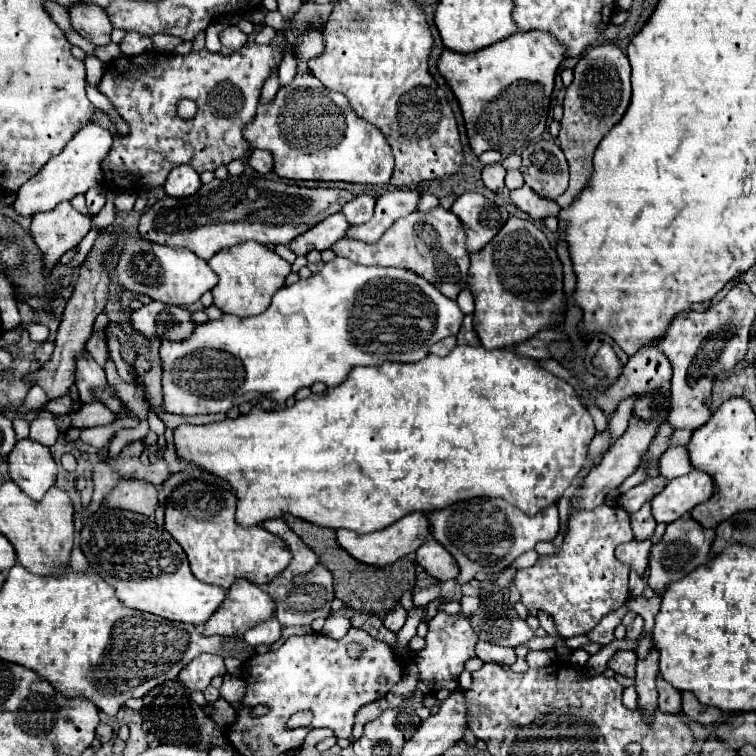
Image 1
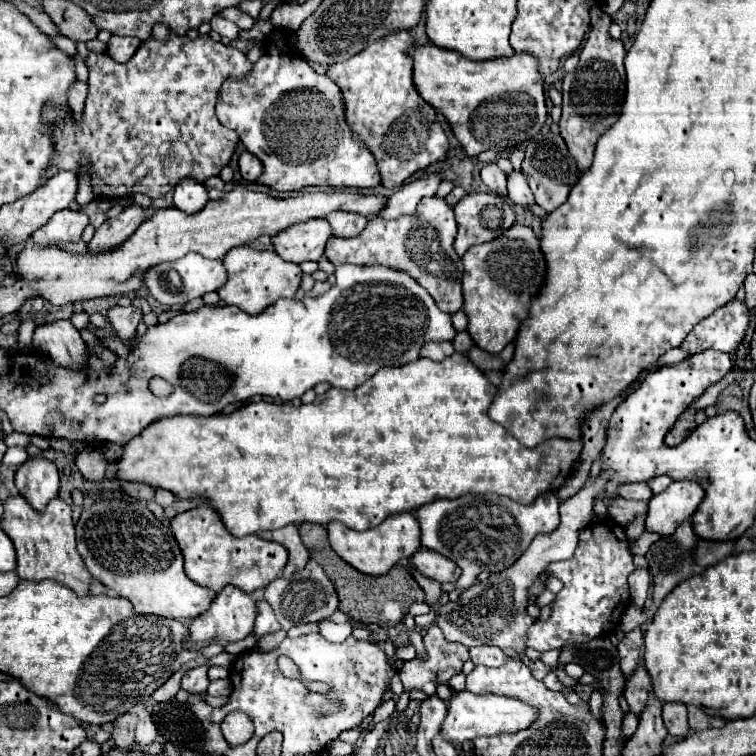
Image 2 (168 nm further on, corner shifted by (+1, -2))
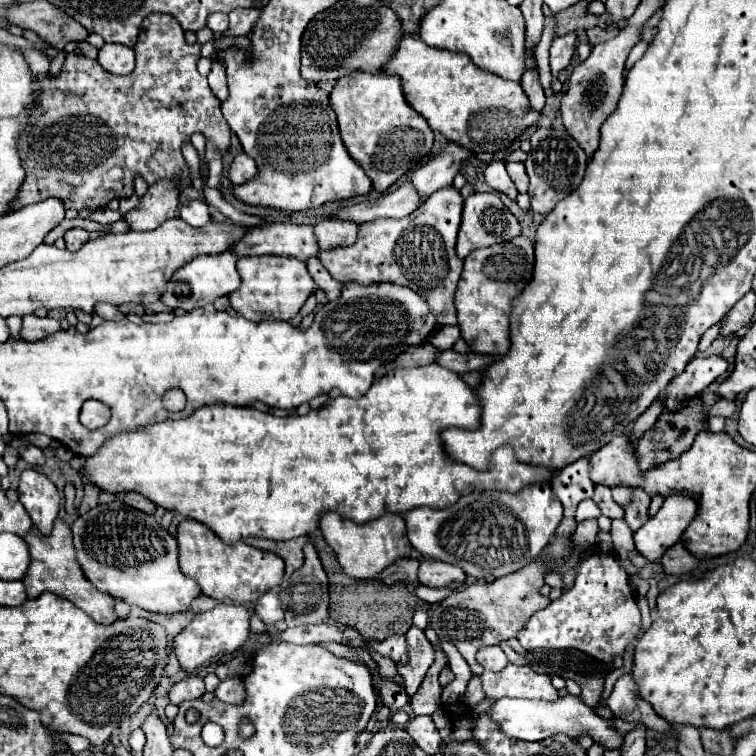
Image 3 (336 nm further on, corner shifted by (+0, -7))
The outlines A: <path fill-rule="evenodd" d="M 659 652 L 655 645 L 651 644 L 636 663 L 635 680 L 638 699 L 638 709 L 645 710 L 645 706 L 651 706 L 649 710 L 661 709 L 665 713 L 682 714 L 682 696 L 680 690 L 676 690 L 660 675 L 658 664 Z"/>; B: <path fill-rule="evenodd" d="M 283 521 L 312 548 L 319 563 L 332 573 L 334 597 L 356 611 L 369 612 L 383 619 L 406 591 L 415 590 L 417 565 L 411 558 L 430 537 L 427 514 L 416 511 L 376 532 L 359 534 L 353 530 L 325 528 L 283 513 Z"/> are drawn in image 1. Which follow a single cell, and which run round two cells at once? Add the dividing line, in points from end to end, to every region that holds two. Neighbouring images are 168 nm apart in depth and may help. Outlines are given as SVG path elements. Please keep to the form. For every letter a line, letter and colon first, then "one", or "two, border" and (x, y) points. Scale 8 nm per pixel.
A: two, border (659, 675), (654, 680), (658, 708)
B: two, border (336, 531), (336, 541), (349, 554), (365, 563), (381, 566), (403, 556), (410, 557)

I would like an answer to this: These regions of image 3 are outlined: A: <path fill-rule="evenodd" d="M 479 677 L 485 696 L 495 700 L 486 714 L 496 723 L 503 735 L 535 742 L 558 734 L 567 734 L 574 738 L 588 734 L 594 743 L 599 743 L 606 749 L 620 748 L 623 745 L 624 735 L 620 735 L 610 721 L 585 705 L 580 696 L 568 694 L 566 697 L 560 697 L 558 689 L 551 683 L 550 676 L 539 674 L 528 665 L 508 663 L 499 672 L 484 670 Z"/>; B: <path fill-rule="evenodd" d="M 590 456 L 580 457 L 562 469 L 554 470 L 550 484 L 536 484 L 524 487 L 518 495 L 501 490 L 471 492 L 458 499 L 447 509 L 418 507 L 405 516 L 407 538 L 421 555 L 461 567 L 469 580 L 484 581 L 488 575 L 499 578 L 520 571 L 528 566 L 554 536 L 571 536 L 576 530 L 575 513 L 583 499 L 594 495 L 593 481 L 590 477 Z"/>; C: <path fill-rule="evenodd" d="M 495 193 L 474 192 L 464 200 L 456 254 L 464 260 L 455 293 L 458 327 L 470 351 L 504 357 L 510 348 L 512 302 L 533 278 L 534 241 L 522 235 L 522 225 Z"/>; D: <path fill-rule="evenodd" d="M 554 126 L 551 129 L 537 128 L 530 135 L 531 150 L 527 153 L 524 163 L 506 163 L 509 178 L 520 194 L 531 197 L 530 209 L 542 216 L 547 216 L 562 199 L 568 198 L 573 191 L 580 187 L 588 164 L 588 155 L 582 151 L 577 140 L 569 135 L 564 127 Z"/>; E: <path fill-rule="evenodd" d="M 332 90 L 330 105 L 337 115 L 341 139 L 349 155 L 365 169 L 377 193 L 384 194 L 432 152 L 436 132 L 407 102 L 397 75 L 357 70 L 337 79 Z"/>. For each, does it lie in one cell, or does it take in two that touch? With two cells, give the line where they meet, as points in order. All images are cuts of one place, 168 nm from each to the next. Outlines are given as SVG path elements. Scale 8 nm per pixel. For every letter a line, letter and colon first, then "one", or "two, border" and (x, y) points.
A: two, border (560, 697), (557, 700), (551, 701), (500, 696), (495, 700)
B: two, border (550, 484), (551, 491), (560, 502), (563, 510), (562, 518), (554, 532), (555, 535)
C: two, border (521, 234), (502, 242), (477, 248), (463, 259)
D: two, border (524, 163), (528, 178), (528, 192)
E: one

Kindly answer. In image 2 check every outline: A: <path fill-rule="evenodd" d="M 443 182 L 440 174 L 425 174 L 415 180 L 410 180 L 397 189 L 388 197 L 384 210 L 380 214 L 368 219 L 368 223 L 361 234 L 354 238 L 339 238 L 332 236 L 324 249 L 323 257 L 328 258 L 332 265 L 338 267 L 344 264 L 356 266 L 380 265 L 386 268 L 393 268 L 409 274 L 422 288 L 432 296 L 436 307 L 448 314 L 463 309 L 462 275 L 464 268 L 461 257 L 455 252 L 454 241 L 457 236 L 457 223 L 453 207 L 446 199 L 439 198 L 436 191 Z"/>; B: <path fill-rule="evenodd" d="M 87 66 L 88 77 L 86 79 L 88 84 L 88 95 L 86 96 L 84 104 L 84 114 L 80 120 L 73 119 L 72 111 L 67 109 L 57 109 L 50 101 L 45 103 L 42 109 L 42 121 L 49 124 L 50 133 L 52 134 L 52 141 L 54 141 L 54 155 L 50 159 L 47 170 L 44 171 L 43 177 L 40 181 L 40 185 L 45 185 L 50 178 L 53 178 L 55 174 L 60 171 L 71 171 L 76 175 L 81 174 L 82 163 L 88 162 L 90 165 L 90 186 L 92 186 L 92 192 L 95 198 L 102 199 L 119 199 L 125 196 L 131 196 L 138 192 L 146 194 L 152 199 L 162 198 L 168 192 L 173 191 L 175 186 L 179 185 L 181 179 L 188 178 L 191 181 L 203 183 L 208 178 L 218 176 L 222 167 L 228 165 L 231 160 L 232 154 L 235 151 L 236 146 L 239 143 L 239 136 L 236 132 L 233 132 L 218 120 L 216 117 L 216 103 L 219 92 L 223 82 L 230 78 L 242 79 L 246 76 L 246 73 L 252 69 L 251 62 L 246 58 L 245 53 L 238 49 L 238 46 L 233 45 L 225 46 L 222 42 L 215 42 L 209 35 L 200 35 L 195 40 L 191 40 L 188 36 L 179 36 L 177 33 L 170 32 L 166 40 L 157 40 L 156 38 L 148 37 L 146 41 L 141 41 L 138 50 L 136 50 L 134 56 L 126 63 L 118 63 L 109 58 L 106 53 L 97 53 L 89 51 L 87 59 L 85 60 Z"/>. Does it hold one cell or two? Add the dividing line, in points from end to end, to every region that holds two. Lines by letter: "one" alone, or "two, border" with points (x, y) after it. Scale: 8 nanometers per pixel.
A: two, border (434, 196), (424, 197), (411, 213), (399, 215), (393, 219), (378, 216)
B: one

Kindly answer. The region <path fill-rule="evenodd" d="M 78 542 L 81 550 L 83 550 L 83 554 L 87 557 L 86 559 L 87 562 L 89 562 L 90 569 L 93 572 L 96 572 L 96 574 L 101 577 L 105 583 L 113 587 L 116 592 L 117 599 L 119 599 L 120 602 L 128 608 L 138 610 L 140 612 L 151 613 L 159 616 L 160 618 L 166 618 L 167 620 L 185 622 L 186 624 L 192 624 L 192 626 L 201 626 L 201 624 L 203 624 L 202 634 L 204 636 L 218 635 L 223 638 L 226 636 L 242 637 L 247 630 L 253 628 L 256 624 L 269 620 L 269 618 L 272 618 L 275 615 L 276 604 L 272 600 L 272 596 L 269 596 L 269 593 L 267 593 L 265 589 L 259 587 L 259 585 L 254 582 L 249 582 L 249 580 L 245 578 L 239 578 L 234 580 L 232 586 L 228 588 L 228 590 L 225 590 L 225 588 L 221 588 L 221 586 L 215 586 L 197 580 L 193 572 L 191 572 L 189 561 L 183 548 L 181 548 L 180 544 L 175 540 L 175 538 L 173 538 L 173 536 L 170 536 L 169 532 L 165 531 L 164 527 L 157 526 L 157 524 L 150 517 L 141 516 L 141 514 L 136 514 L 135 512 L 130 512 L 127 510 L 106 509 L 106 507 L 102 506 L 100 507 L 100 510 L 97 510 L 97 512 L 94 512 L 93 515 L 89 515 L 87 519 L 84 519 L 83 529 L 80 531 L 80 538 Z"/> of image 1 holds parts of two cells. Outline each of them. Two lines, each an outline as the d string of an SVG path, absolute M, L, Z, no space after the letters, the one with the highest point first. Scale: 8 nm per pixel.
M102 506L100 510L84 519L78 542L87 557L90 569L113 587L117 599L128 608L151 613L167 620L201 626L205 625L211 615L221 607L227 595L225 588L200 582L195 578L183 548L164 527L157 526L150 517L127 510L106 509Z
M239 578L234 580L232 586L228 588L221 607L203 625L202 634L204 636L218 635L223 638L226 636L242 637L247 630L253 628L256 624L274 617L275 611L276 604L265 589L245 578Z

